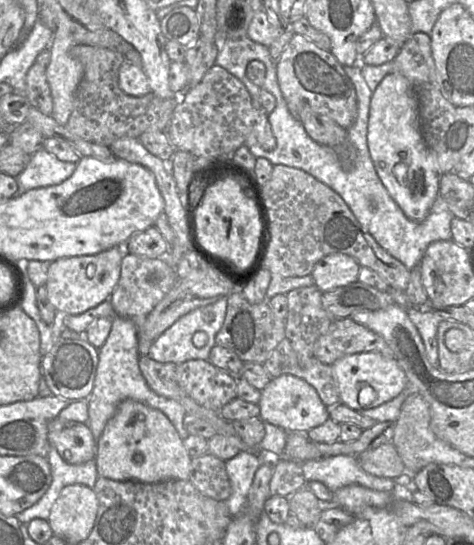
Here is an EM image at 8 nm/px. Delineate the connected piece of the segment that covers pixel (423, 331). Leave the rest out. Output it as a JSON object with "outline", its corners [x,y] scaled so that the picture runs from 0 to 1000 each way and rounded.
{"outline":[[[857,563],[861,582],[878,598],[897,635],[903,661],[916,672],[924,672],[924,600],[935,589],[907,569],[882,563]]]}

